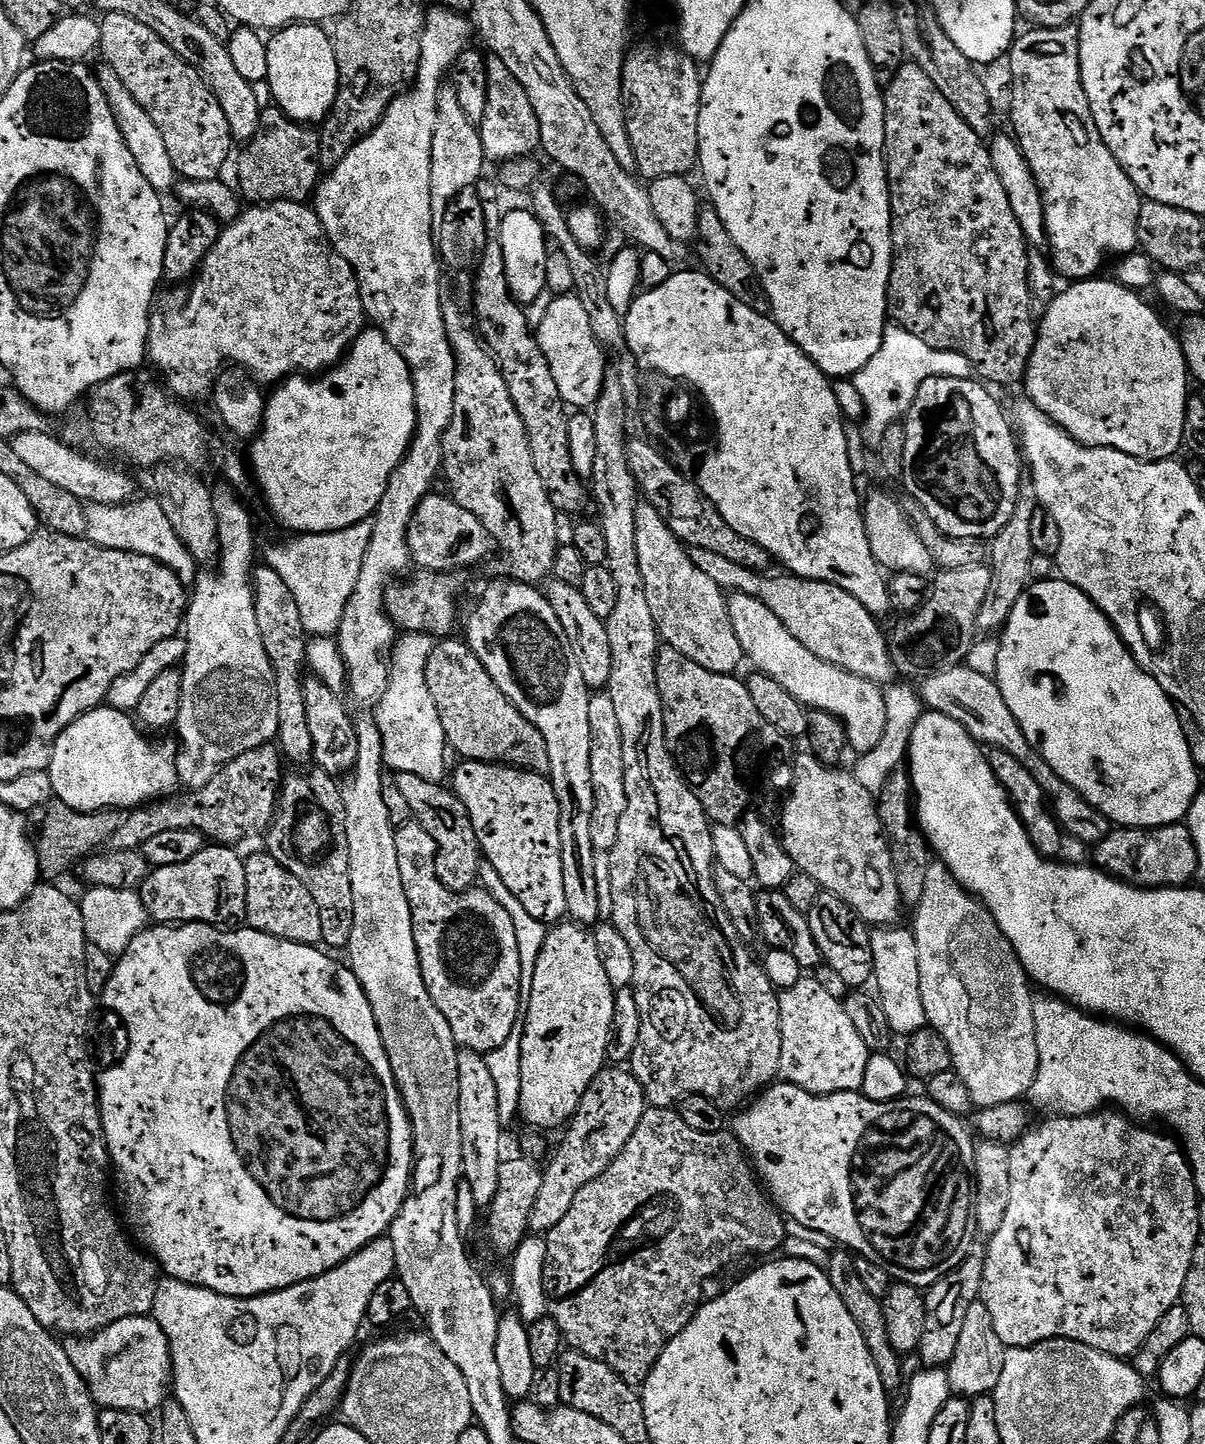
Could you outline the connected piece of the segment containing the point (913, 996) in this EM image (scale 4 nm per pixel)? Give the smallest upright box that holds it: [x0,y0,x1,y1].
[871,926,927,1038]

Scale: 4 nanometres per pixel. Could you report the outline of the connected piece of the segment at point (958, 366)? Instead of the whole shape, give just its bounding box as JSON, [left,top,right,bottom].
[854,326,973,450]

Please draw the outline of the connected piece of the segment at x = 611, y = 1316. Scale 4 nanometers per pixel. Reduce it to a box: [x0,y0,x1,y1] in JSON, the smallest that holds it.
[544,1107,786,1385]

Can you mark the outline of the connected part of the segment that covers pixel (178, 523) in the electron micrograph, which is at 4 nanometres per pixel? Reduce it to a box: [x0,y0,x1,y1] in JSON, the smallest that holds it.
[151,462,220,566]

